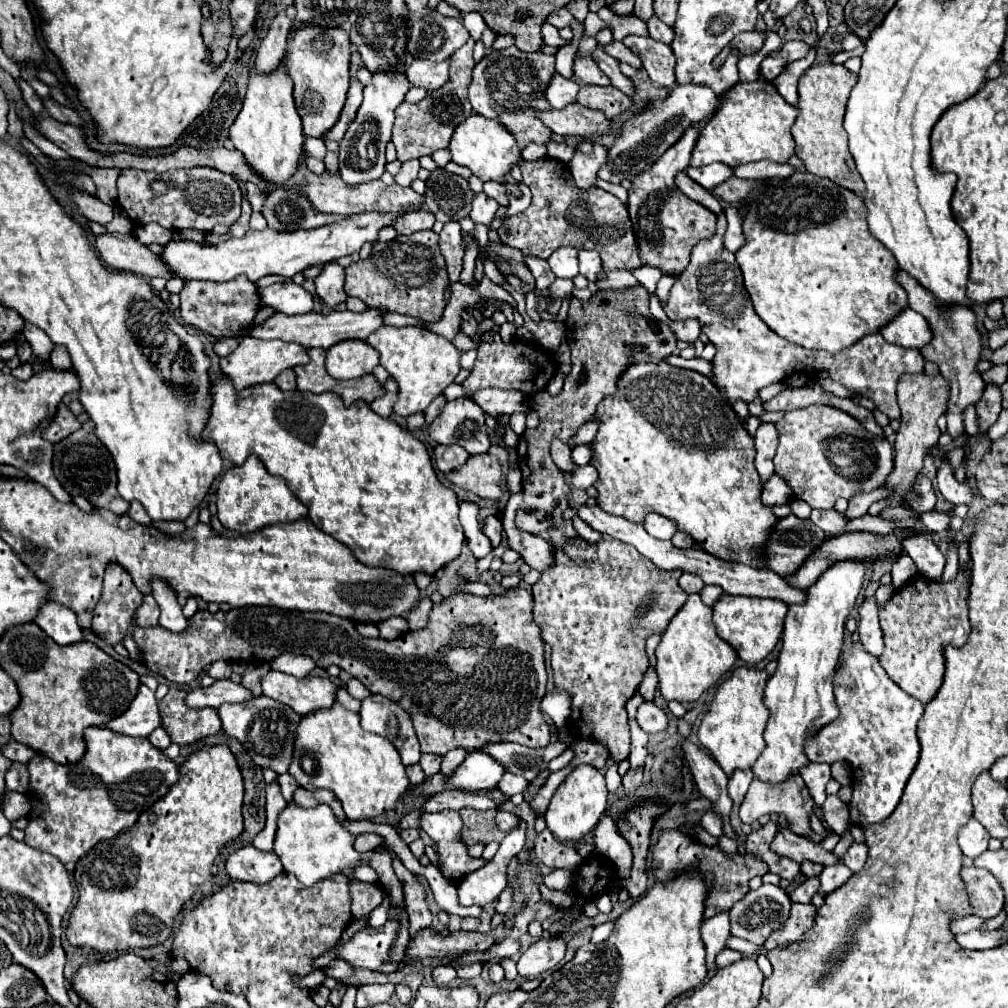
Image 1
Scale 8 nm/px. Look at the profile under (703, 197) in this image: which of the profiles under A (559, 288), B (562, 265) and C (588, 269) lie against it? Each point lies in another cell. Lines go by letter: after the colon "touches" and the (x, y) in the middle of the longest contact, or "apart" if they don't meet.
A: apart
B: apart
C: apart

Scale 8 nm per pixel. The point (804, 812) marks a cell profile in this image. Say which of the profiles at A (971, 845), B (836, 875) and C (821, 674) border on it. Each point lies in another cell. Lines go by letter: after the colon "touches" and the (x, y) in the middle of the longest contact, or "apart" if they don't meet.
A: apart
B: apart
C: touches (777, 783)

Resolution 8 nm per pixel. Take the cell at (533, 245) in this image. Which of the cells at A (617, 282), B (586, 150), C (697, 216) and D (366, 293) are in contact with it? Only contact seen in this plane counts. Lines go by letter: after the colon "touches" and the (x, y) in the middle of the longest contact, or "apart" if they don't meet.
A: touches (618, 268)
B: touches (574, 180)
C: touches (634, 235)
D: apart

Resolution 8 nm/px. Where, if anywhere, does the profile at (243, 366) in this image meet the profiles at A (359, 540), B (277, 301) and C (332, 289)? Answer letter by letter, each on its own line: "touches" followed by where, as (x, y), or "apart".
A: touches (244, 388)
B: apart
C: apart

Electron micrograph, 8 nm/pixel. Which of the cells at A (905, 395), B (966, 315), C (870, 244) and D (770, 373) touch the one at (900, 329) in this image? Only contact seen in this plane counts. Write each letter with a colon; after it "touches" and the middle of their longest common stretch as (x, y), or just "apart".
A: apart
B: touches (927, 322)
C: touches (892, 319)
D: touches (896, 343)

